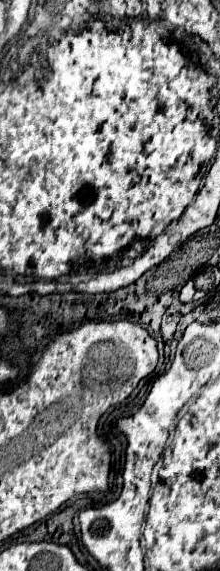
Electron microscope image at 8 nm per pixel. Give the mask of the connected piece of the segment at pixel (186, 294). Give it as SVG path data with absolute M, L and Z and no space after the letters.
M188 281L188 283L182 287L182 291L180 291L180 301L182 301L182 303L198 301L200 297L202 297L202 291L198 291L198 289L194 287L194 281Z

